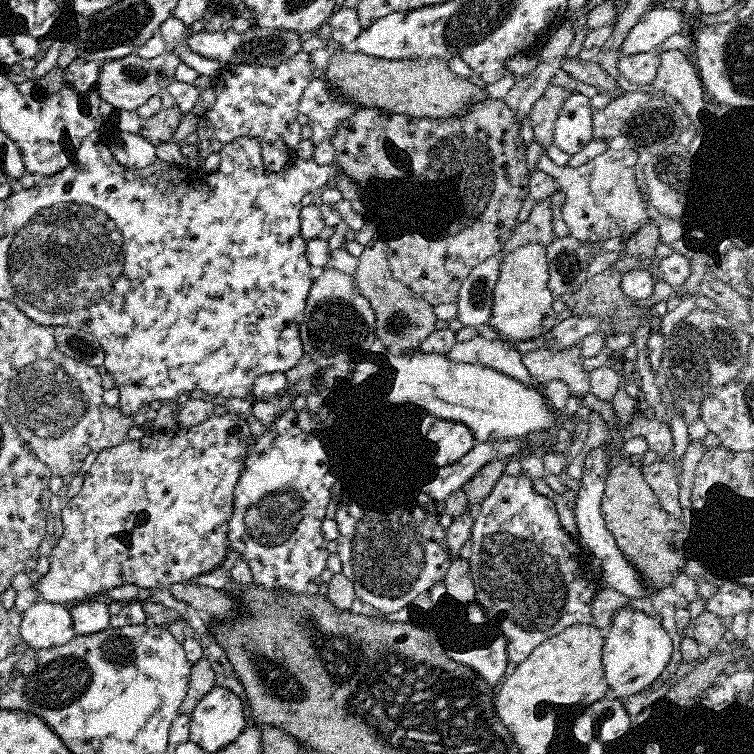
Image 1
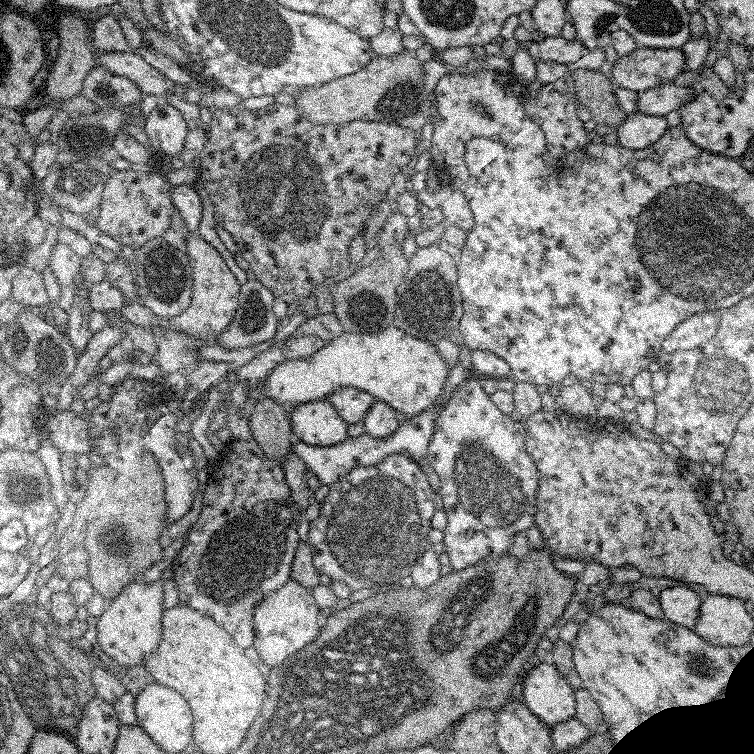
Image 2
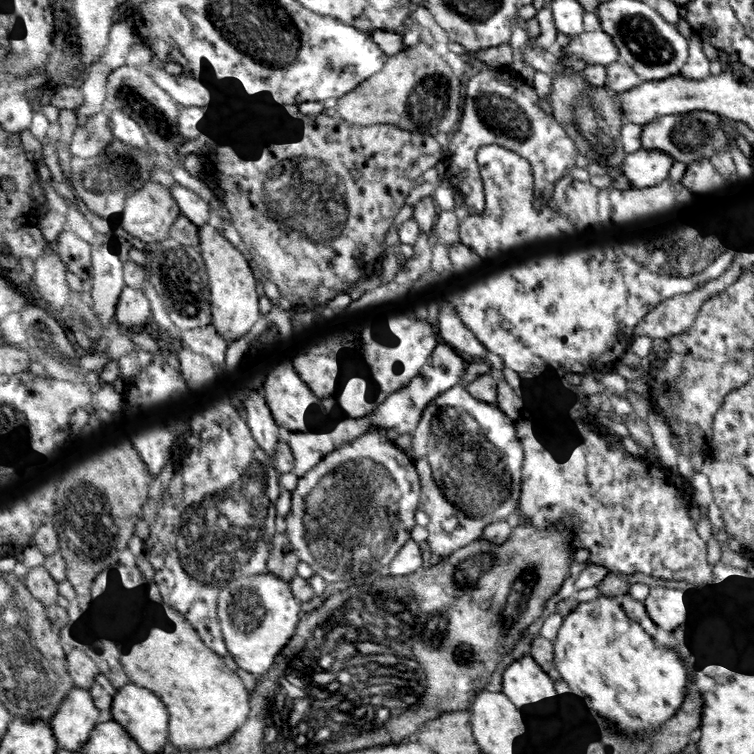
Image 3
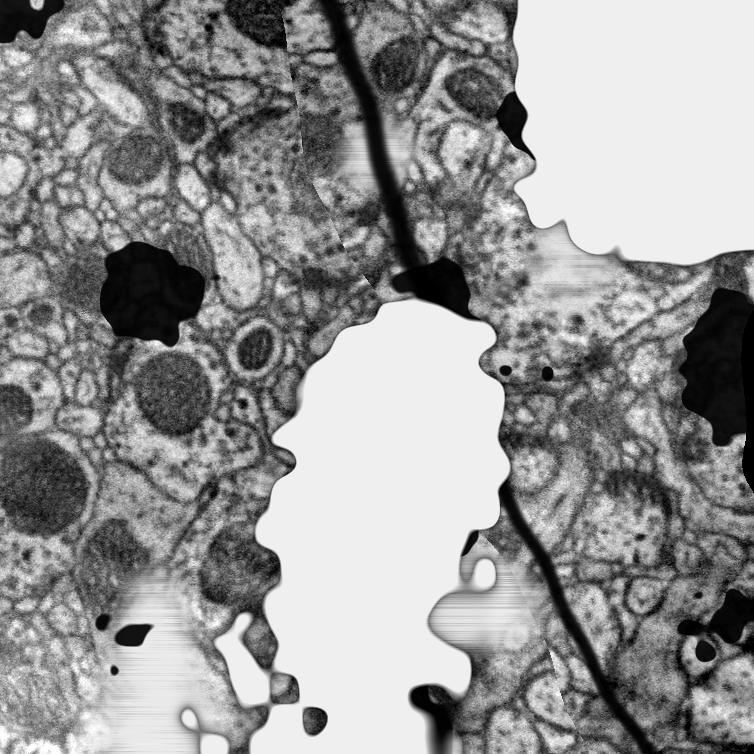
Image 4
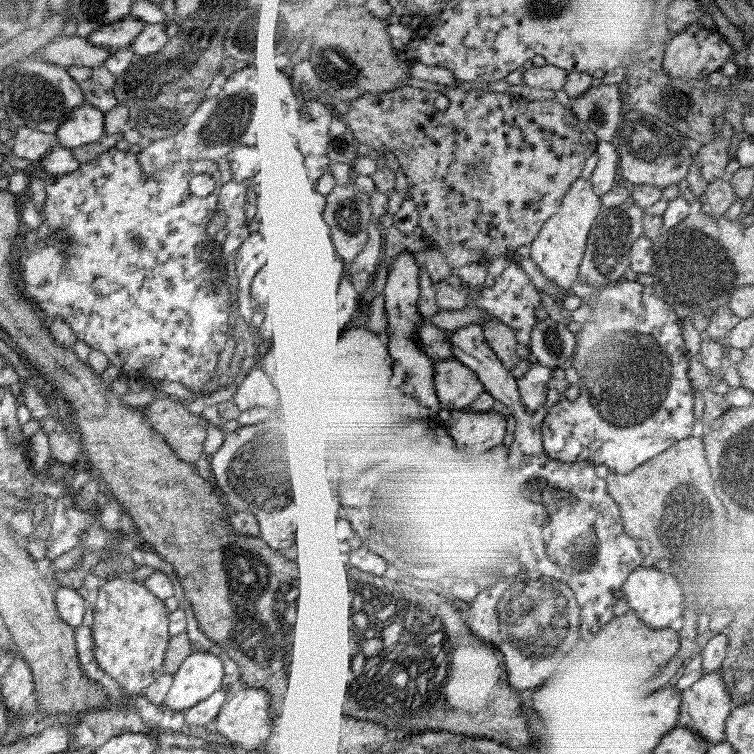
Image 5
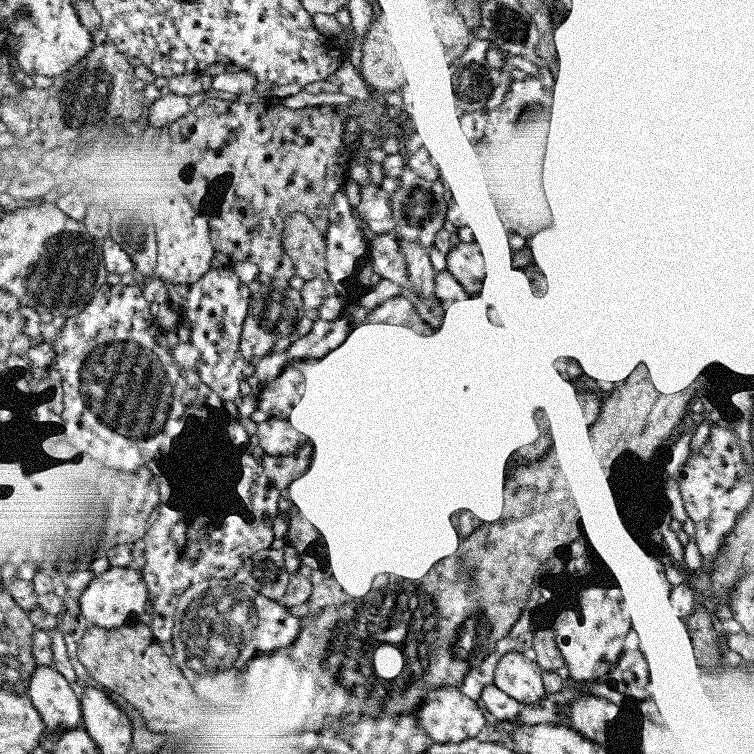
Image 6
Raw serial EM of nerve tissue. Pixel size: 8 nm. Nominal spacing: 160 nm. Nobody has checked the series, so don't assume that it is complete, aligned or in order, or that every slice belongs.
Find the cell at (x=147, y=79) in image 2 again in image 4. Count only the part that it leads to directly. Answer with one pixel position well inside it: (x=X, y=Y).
(x=242, y=92)

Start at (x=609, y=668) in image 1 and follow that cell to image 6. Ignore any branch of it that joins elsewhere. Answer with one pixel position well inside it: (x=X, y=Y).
(x=119, y=594)

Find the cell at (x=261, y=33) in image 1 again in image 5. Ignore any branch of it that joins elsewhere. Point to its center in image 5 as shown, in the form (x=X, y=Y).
(x=117, y=34)

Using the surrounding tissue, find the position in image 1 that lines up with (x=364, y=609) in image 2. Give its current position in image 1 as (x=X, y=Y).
(x=402, y=622)

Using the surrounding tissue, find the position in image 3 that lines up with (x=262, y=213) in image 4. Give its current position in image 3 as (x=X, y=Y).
(x=249, y=224)

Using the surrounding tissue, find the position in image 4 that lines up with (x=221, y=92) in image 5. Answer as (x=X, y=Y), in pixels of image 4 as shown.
(x=500, y=79)

